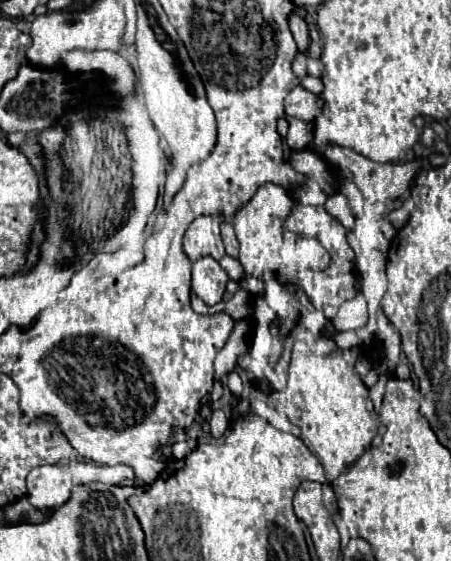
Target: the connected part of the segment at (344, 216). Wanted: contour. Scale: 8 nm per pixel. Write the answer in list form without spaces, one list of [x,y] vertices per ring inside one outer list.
[[[341,193],[331,195],[331,197],[327,199],[327,203],[325,203],[325,209],[327,209],[327,213],[329,213],[333,219],[337,219],[347,231],[353,227],[353,215],[351,215],[351,211],[349,211],[349,207],[347,207],[347,199],[345,199]]]

